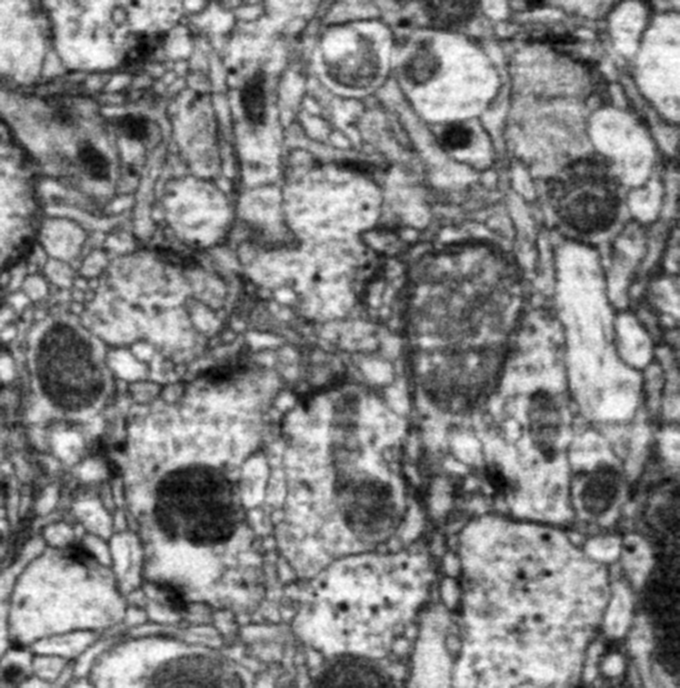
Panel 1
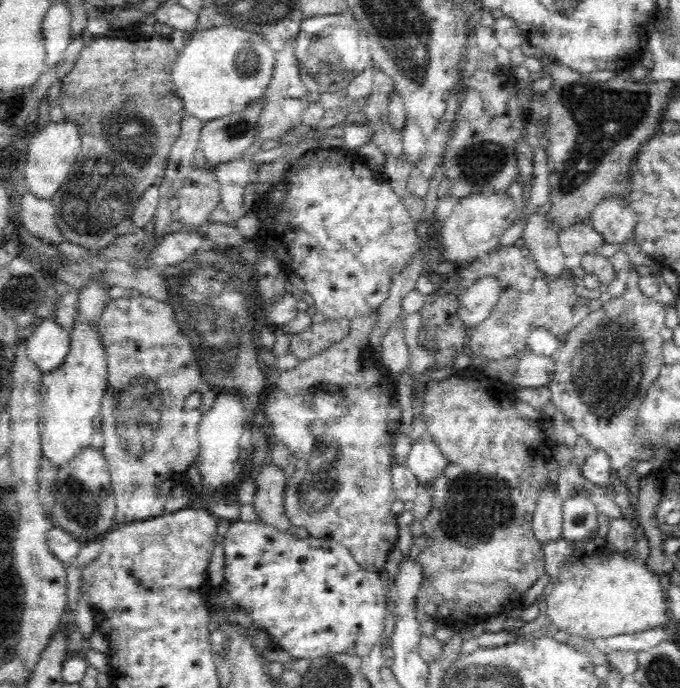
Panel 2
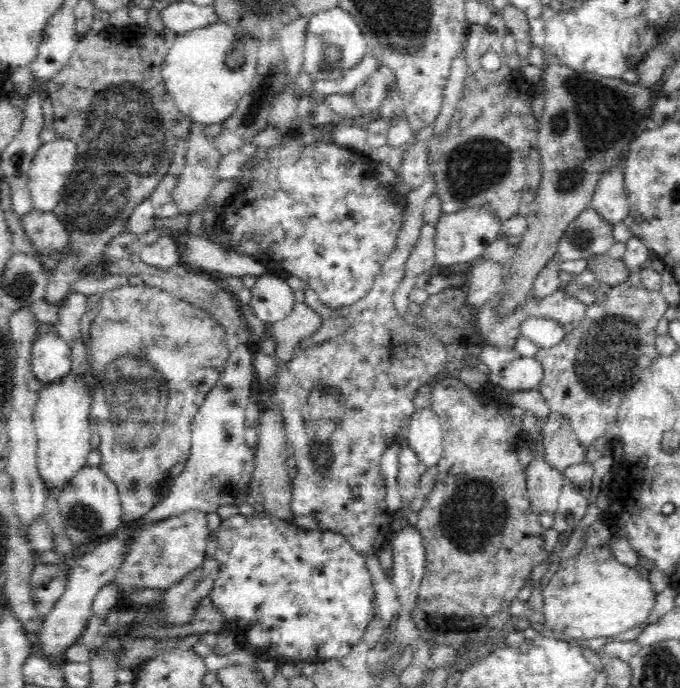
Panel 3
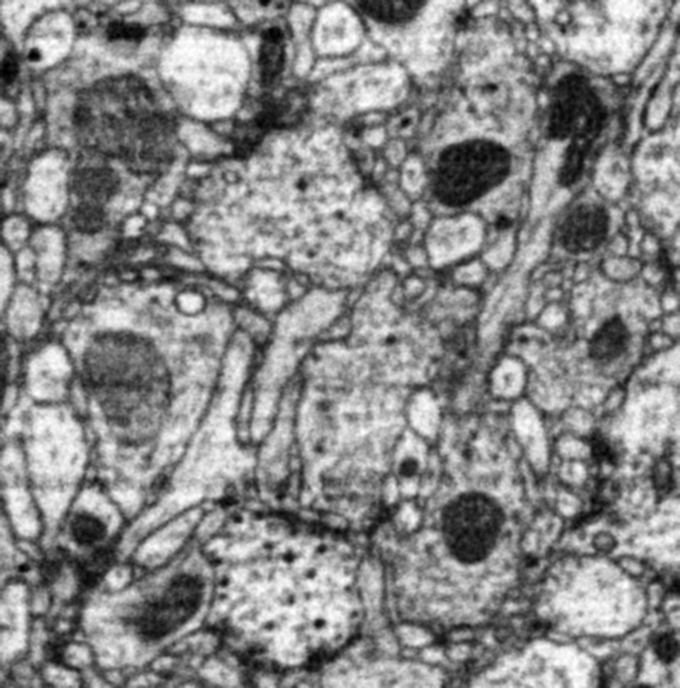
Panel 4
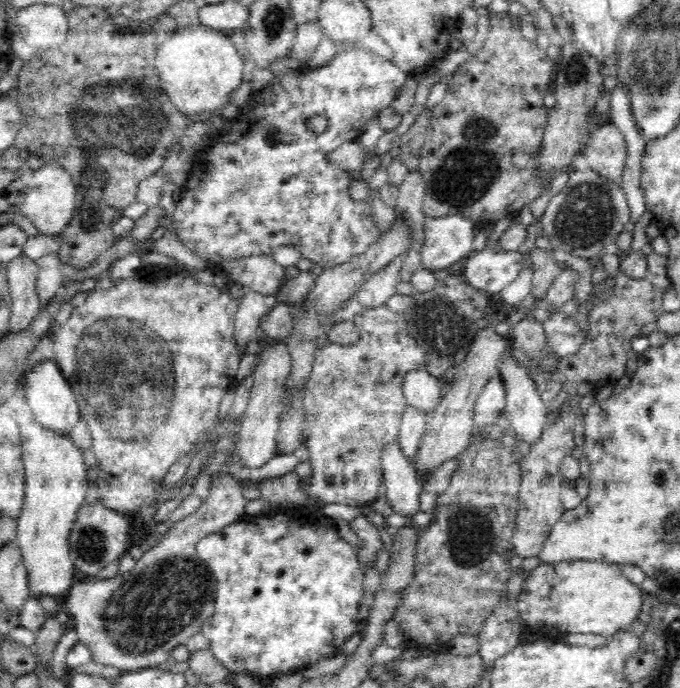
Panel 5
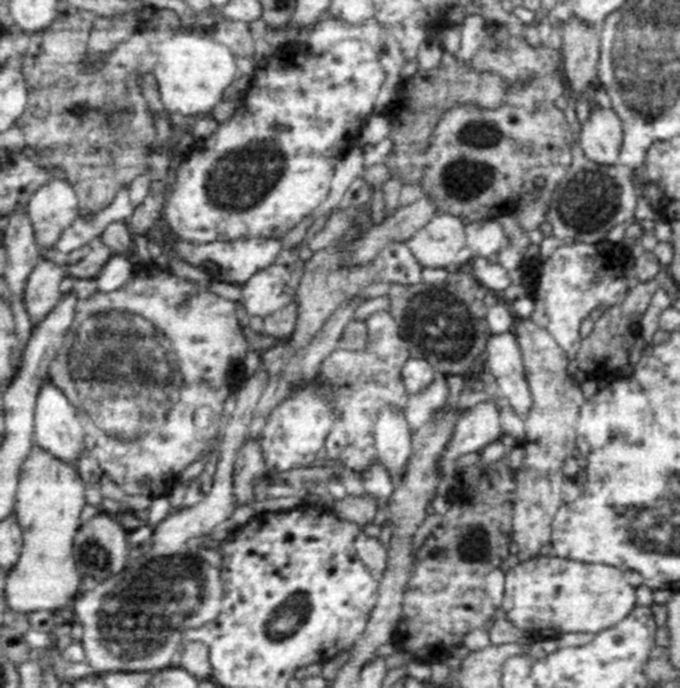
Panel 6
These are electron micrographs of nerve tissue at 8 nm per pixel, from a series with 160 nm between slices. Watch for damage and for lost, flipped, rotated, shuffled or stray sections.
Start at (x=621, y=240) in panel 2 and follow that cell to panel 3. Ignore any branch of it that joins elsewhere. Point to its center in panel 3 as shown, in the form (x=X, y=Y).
(x=610, y=200)

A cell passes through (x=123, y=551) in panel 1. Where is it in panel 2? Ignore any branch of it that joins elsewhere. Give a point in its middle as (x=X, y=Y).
(x=547, y=524)

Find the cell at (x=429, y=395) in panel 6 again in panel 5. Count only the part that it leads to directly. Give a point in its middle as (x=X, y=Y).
(x=414, y=424)

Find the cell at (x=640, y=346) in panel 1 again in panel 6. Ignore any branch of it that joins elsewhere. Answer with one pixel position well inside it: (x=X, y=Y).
(x=58, y=430)

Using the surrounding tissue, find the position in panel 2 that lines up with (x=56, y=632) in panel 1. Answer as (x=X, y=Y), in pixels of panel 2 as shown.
(x=623, y=632)

